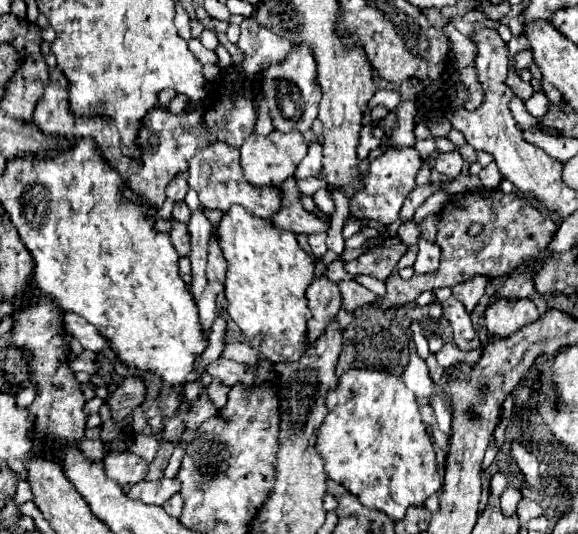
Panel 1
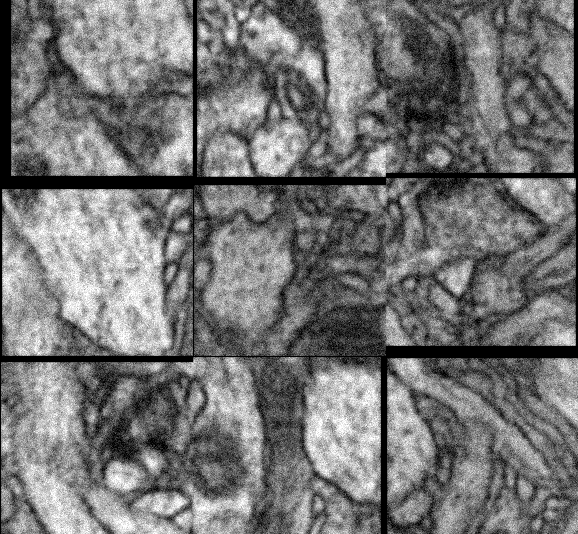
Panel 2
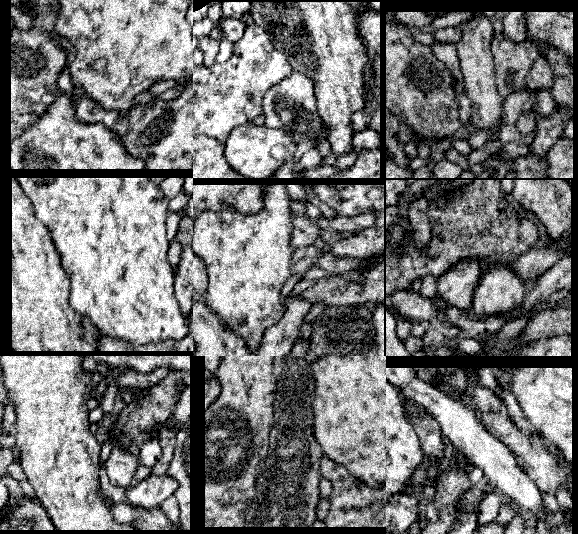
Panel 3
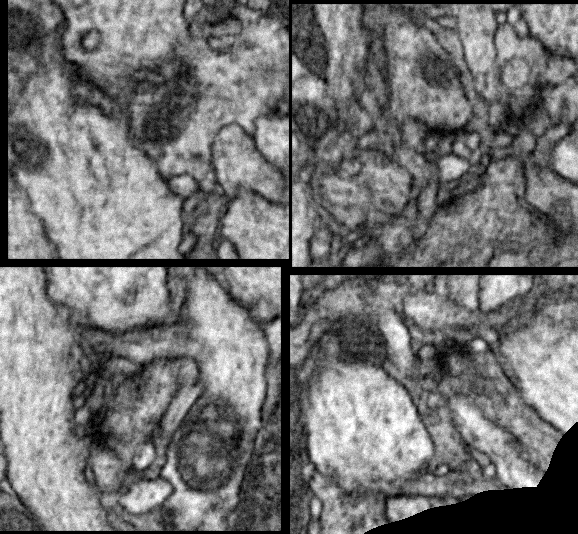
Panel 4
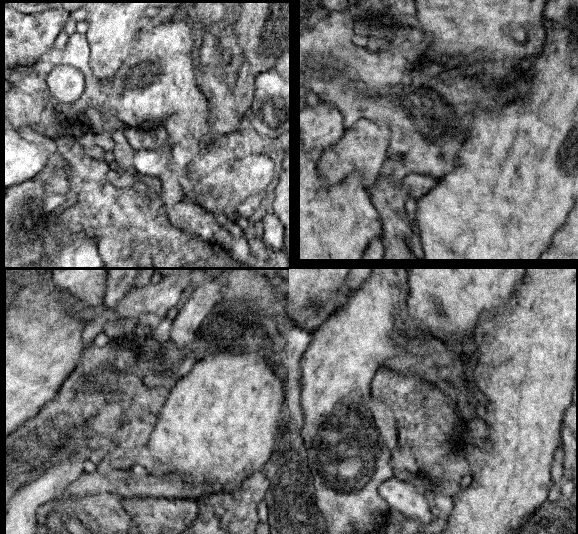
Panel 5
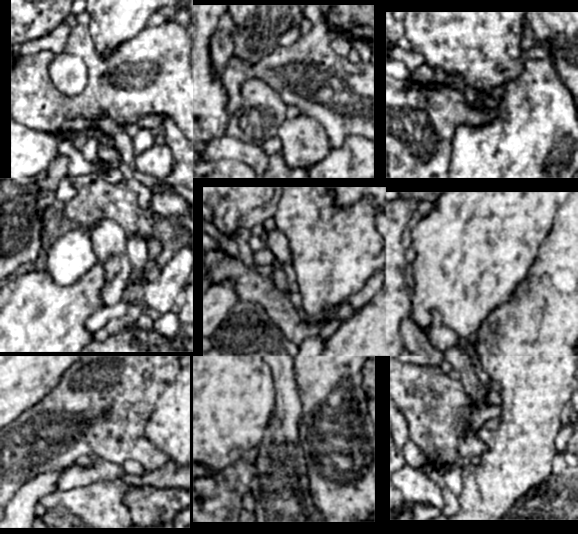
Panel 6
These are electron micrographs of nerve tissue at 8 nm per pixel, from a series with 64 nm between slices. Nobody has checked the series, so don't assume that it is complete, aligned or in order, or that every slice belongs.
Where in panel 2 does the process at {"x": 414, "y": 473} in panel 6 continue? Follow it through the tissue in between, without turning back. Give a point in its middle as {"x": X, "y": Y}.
{"x": 165, "y": 503}

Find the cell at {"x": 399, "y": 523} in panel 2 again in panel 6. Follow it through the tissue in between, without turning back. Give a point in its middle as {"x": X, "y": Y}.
{"x": 148, "y": 508}

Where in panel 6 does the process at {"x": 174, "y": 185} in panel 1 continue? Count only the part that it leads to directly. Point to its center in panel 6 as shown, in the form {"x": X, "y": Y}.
{"x": 421, "y": 211}

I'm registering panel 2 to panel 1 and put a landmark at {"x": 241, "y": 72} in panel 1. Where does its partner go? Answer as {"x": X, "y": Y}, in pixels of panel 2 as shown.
{"x": 250, "y": 55}

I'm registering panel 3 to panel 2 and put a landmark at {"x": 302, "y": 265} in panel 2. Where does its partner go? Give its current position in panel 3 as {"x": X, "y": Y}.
{"x": 302, "y": 263}

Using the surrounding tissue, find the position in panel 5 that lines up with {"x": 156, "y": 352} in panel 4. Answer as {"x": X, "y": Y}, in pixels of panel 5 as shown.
{"x": 413, "y": 363}

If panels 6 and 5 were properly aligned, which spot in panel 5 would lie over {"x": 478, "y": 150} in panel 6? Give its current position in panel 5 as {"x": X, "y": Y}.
{"x": 496, "y": 129}

